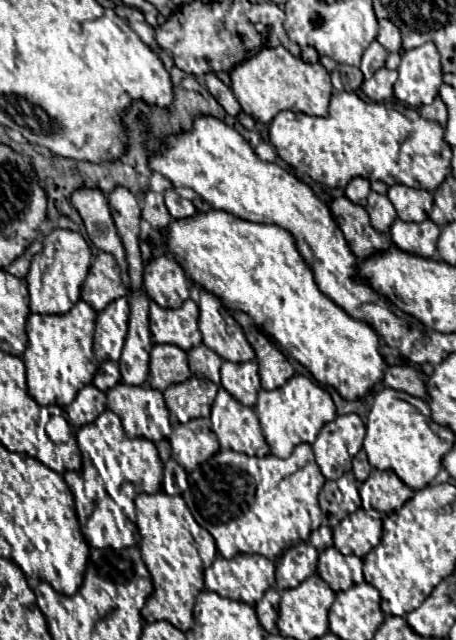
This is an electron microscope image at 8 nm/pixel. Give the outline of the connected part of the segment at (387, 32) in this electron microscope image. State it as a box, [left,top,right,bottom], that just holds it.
[379,20,401,52]

